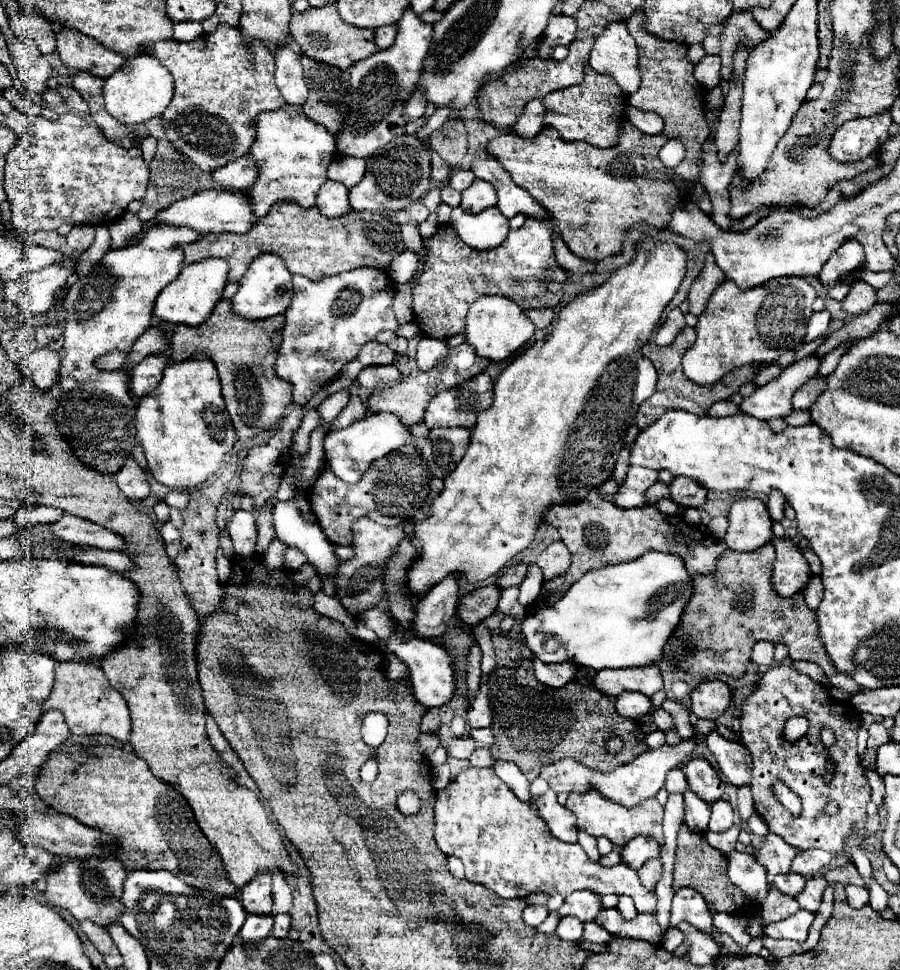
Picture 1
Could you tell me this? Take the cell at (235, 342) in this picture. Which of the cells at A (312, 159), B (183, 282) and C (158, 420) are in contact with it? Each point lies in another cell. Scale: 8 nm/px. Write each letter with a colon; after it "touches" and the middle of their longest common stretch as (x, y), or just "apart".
A: apart
B: touches (202, 322)
C: touches (220, 385)

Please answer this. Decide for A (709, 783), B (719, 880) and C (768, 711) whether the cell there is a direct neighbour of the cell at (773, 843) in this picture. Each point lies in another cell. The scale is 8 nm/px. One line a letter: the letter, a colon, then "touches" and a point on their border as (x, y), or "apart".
A: apart
B: apart
C: touches (783, 839)

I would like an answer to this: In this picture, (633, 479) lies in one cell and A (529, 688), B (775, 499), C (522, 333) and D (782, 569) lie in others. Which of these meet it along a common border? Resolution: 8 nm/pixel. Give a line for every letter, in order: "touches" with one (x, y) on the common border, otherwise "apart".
A: apart
B: apart
C: apart
D: apart

